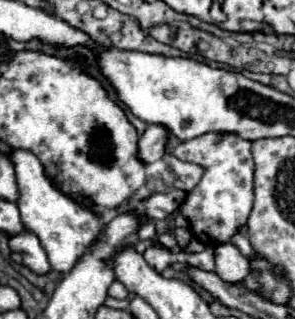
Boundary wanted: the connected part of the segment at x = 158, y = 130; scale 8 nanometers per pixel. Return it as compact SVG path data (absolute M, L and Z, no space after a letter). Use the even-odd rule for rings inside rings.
M149 126L139 138L139 154L137 154L137 158L141 158L143 164L157 162L165 152L167 136L169 134L167 134L167 130L163 126Z

